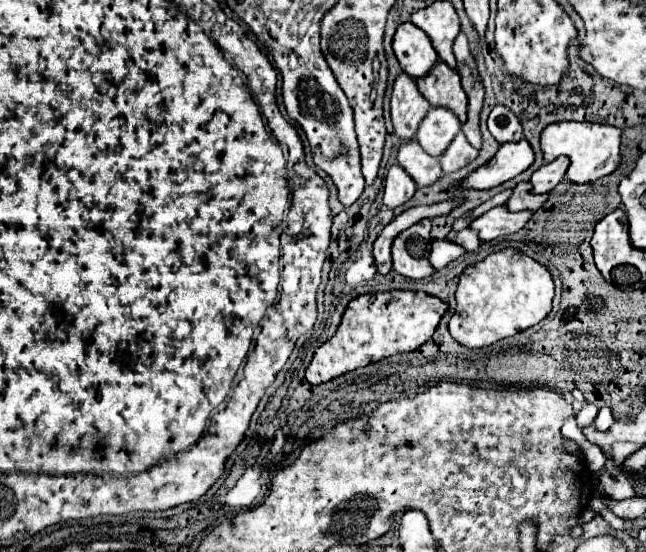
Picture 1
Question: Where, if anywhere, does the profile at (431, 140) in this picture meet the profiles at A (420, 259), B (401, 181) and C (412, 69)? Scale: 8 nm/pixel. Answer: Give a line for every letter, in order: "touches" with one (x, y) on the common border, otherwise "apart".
A: apart
B: apart
C: apart

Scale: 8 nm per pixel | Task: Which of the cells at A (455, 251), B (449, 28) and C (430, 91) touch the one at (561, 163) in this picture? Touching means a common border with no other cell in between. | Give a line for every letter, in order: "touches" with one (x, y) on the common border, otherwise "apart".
A: apart
B: apart
C: apart

